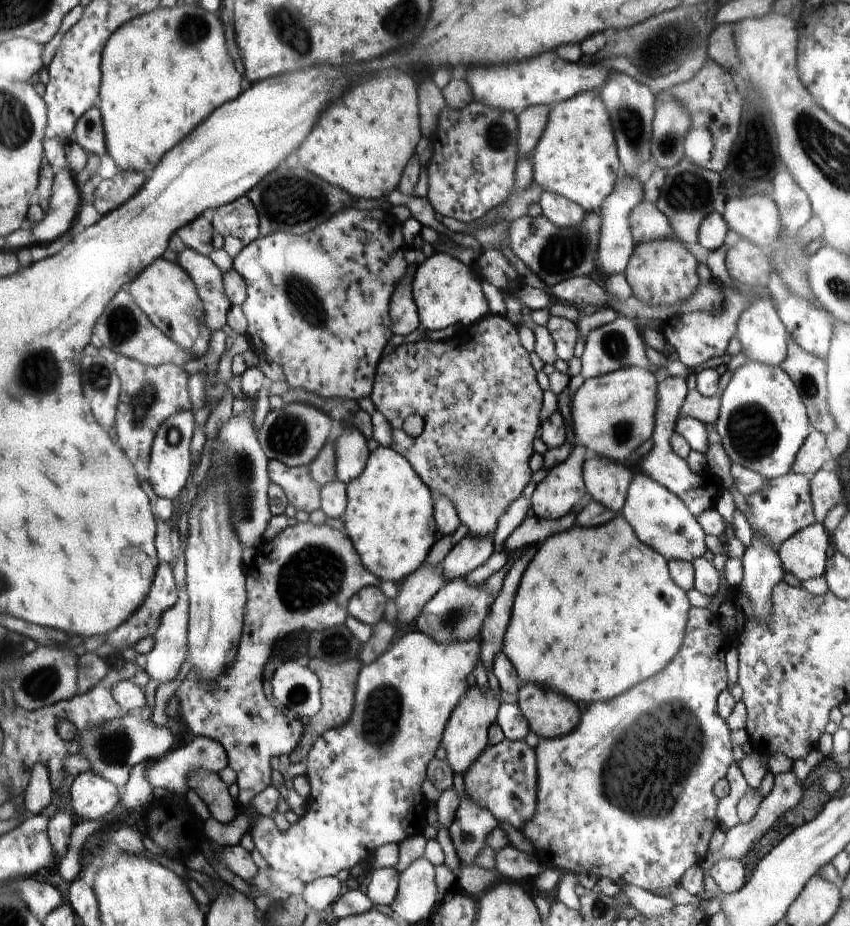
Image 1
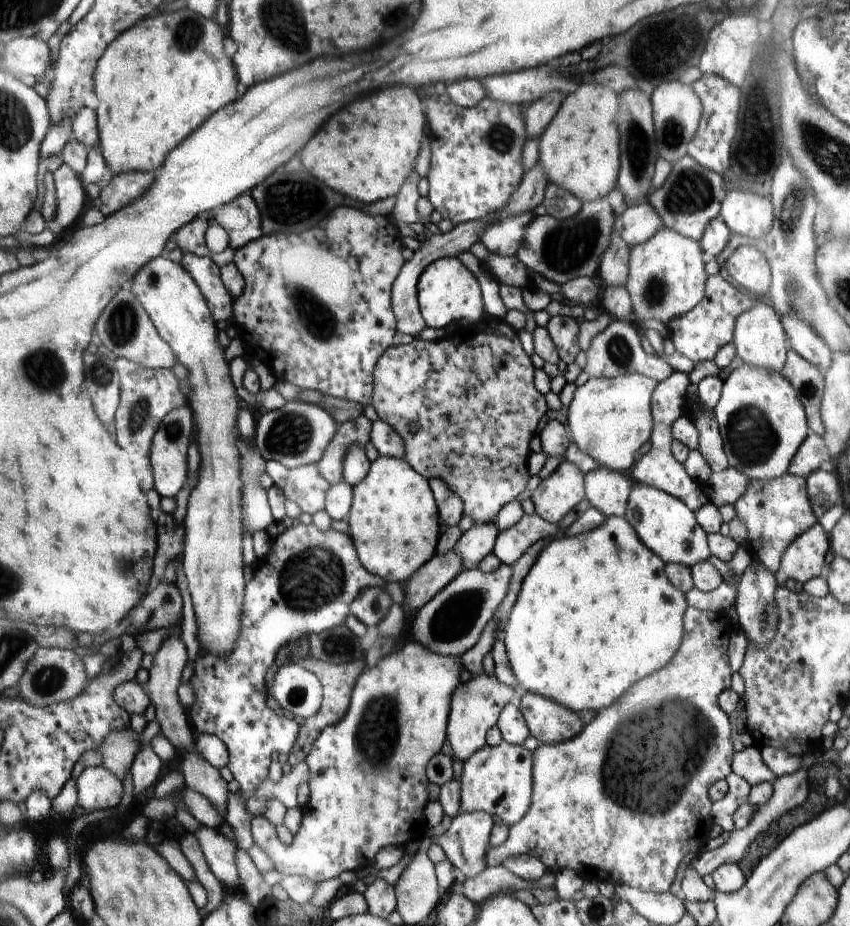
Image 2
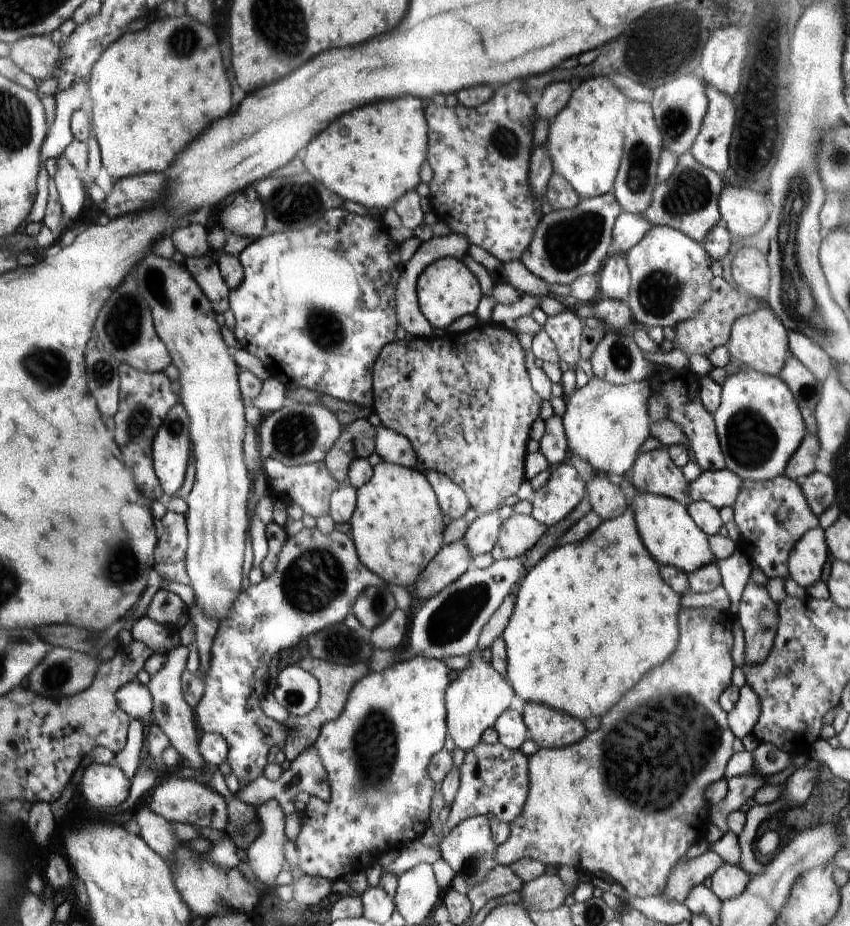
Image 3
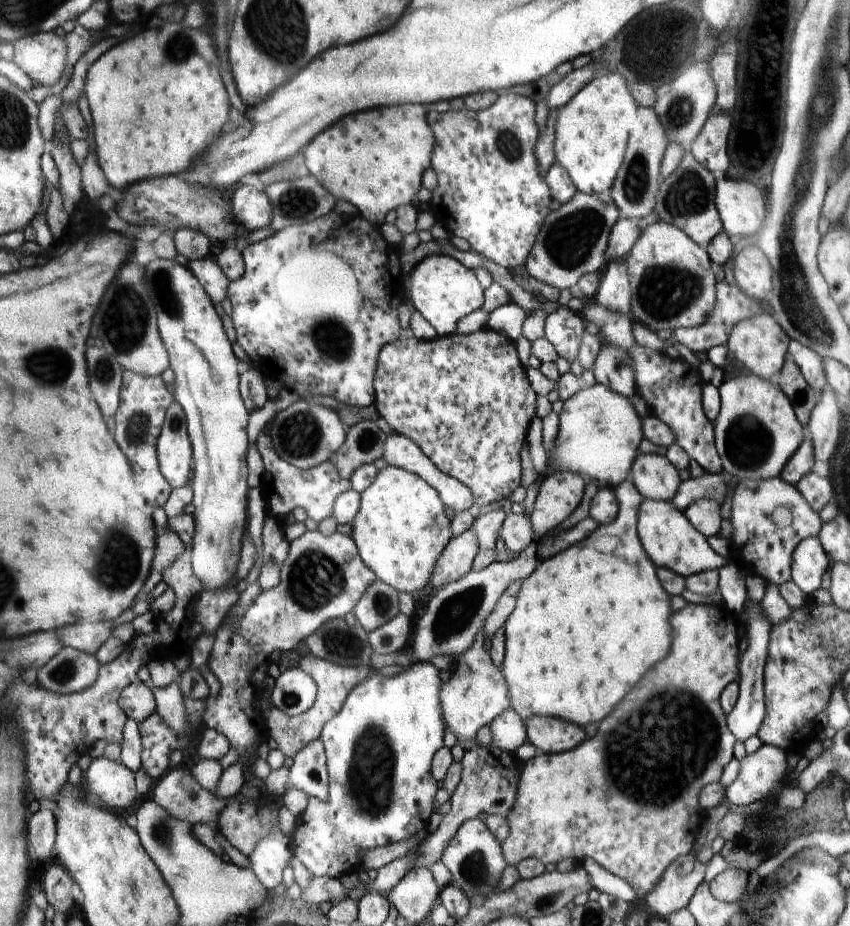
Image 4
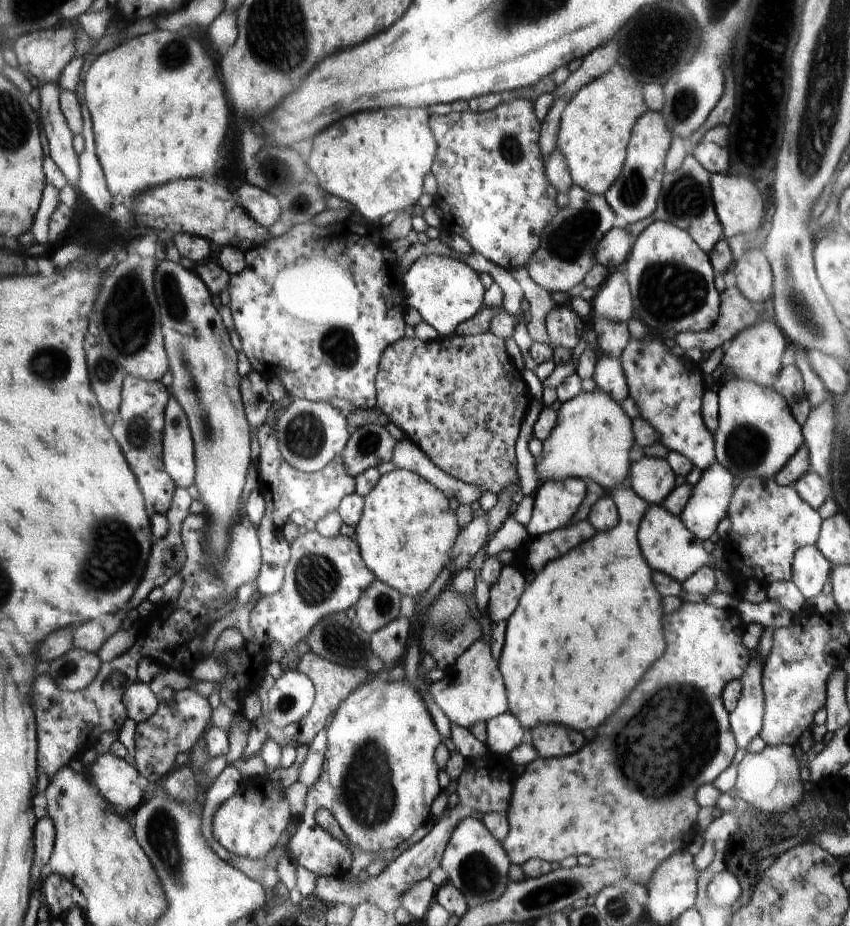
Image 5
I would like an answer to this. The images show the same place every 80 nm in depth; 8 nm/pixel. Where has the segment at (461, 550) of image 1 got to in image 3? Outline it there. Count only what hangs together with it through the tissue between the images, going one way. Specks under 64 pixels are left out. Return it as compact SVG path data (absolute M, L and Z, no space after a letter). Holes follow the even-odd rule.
M497 512L478 514L463 536L474 557L491 552L502 523Z

